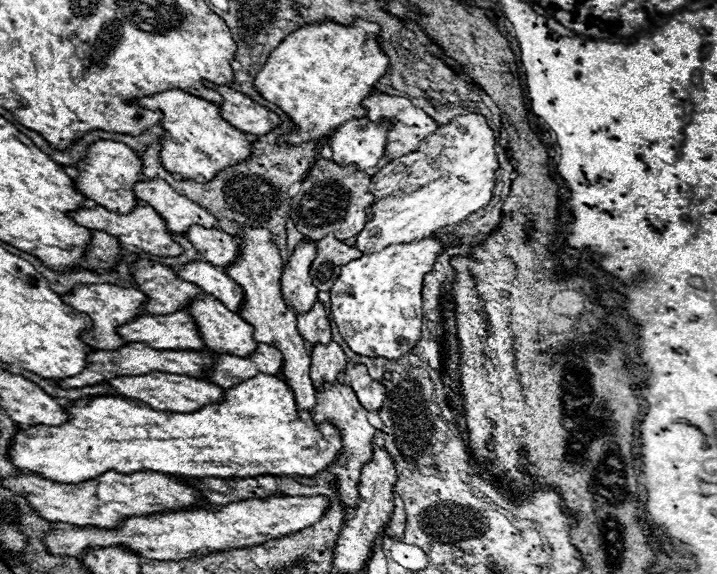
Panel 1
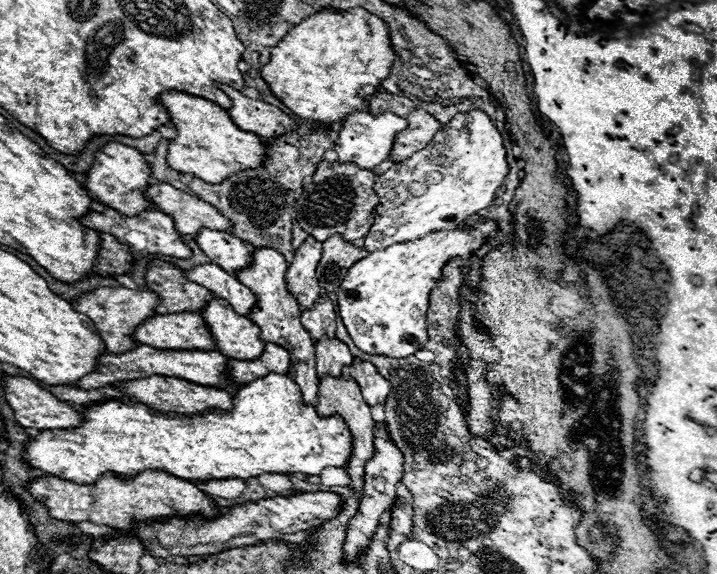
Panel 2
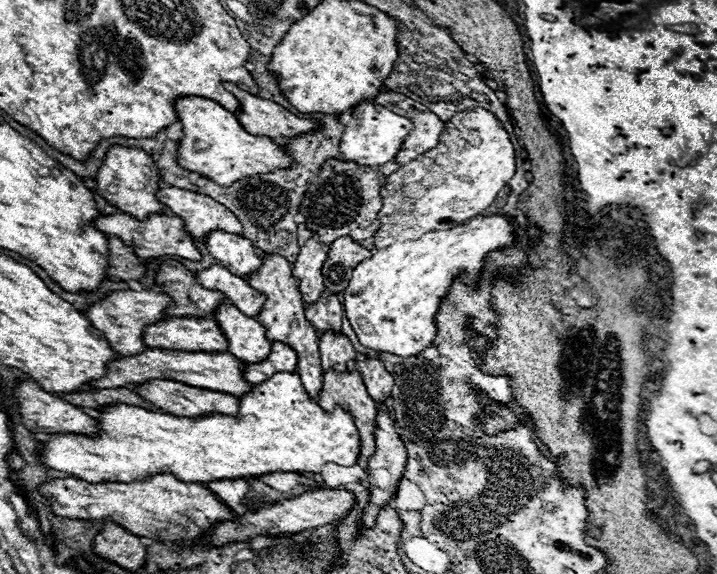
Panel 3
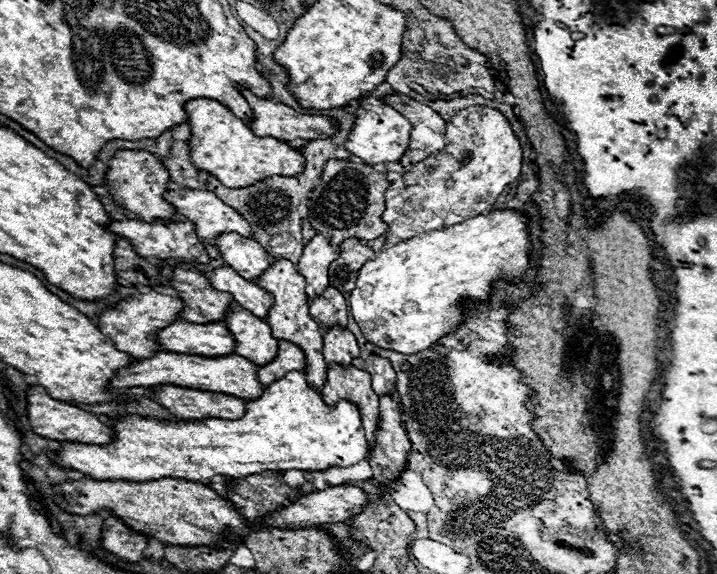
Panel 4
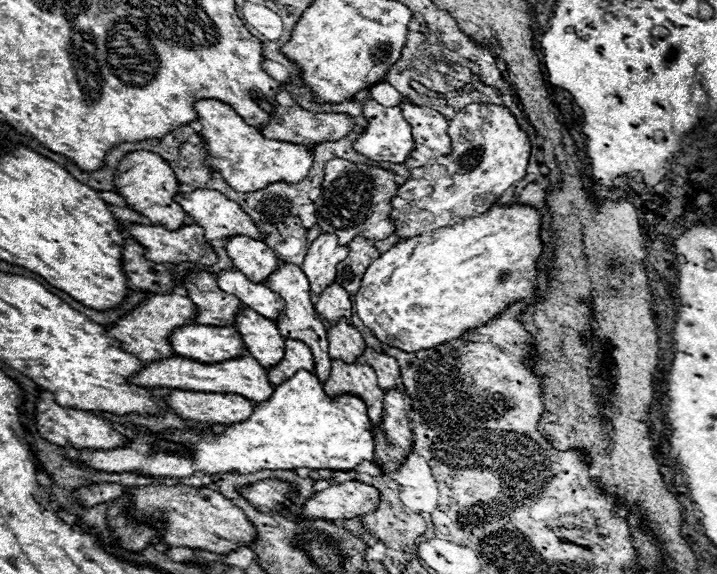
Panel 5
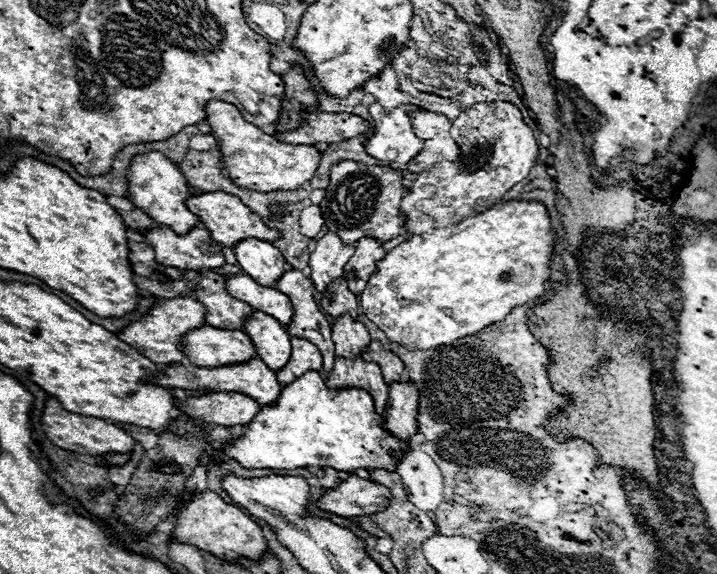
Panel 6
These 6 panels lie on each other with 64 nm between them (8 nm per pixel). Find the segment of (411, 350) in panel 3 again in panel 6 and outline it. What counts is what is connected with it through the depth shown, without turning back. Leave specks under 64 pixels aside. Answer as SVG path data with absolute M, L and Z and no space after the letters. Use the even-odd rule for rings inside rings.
M498 202L488 212L464 218L460 224L438 228L432 234L412 236L378 262L358 302L368 320L372 320L390 342L408 350L436 348L458 338L476 334L488 324L504 320L512 308L522 306L544 294L550 276L550 256L556 234L550 228L548 210L540 202Z

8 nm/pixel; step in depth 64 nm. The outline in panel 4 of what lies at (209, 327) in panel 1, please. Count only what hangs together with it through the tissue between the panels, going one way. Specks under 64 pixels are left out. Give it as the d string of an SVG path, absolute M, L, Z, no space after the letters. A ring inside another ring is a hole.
M232 304L232 310L228 310L224 324L236 340L234 354L244 356L258 366L270 362L276 356L278 340L272 338L270 326L254 314L248 314L248 310Z

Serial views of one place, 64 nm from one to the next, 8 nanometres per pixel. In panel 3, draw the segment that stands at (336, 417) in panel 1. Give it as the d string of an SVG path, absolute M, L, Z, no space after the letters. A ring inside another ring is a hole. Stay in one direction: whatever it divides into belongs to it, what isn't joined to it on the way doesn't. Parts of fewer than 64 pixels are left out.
M328 370L324 374L322 380L322 390L318 396L318 404L326 410L332 412L336 406L342 406L344 410L348 410L354 418L354 426L358 426L358 434L360 434L360 454L358 454L358 466L366 468L368 458L374 454L374 428L376 428L376 404L374 400L368 396L364 382L360 378L358 372L334 372Z

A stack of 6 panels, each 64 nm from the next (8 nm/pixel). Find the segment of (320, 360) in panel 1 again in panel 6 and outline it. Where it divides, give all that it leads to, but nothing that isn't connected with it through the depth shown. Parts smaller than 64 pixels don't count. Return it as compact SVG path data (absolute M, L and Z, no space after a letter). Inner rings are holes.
M348 314L340 316L332 324L332 340L334 340L334 352L340 358L356 358L358 352L371 342L364 324L354 322Z

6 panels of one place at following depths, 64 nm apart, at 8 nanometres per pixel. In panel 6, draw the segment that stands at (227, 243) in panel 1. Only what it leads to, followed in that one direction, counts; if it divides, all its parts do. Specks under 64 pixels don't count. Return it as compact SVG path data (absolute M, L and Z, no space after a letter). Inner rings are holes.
M240 240L234 246L234 254L242 272L262 286L272 286L288 268L282 252L264 240Z

